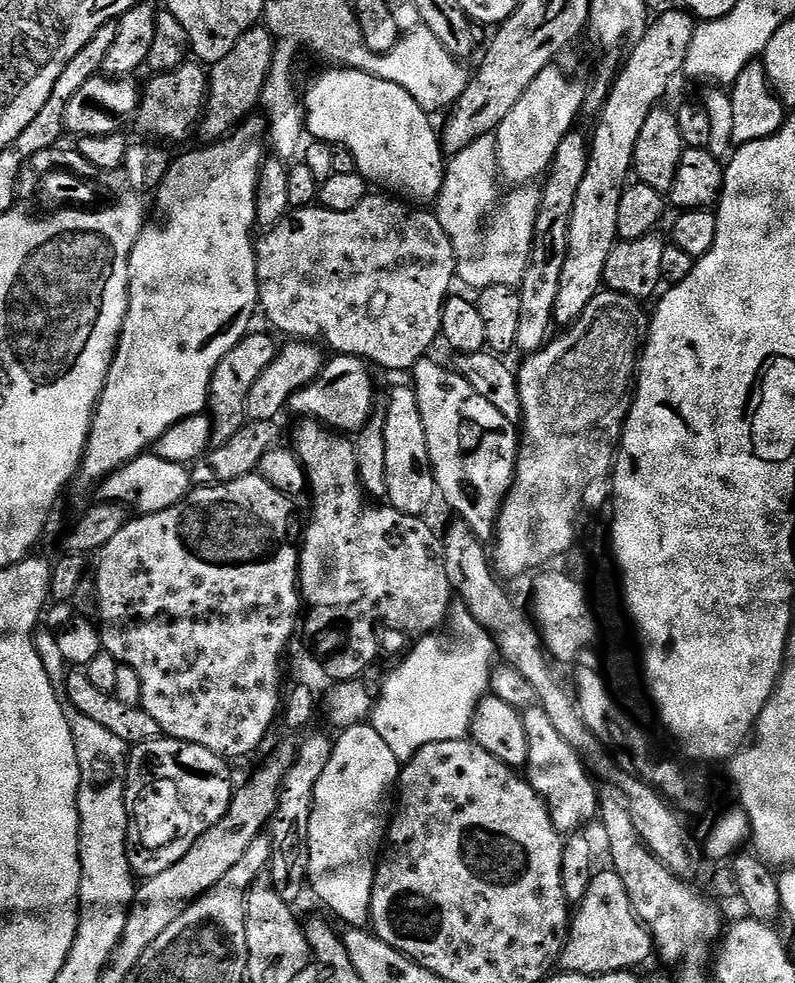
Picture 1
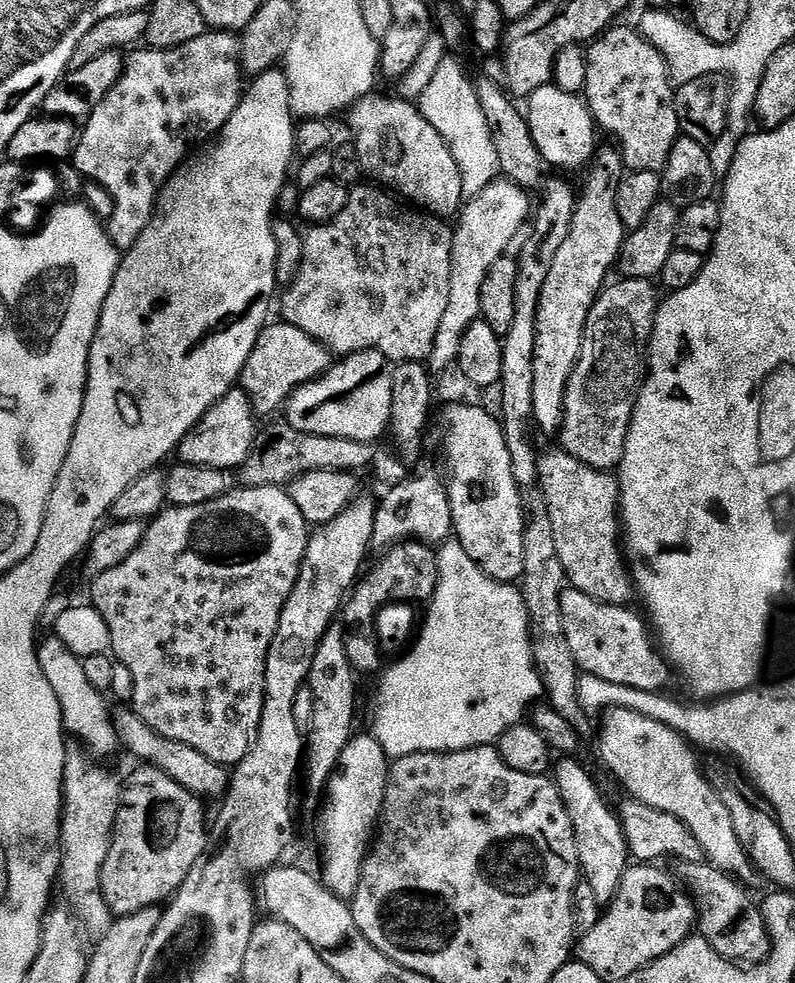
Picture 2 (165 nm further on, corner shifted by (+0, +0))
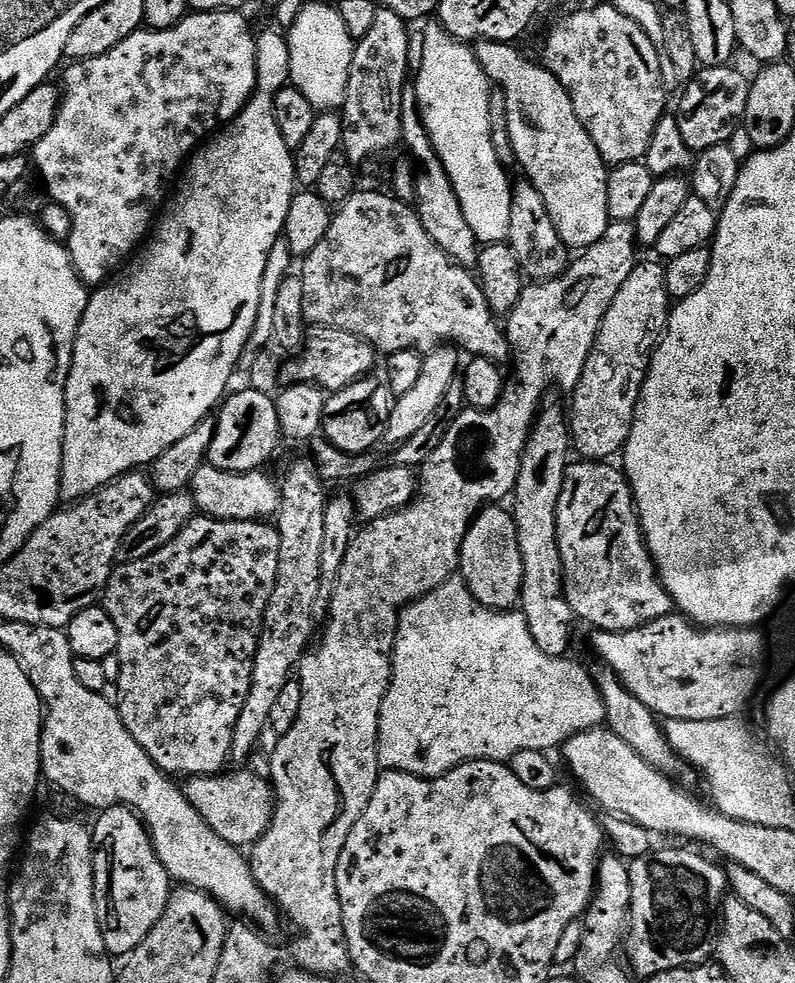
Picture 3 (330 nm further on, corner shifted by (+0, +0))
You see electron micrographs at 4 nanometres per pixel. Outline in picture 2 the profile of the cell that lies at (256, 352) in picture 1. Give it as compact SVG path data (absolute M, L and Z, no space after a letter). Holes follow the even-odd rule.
M279 321L269 323L260 332L258 342L247 359L246 366L241 372L243 383L253 380L254 384L250 390L251 395L262 396L266 392L261 380L268 380L268 400L272 404L285 403L293 390L316 380L322 373L327 372L332 364L331 353L324 345L310 338L304 331L299 330L292 324Z

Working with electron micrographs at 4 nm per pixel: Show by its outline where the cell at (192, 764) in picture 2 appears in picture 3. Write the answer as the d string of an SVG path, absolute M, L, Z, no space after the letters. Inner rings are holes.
M232 772L215 776L194 776L183 781L184 796L224 839L241 850L255 846L268 833L276 818L276 789L267 779L252 772Z

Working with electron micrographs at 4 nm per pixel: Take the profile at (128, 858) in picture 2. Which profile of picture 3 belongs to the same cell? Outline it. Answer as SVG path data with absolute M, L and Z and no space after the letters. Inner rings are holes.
M106 808L99 813L100 821L94 824L94 894L96 895L96 909L102 926L104 941L108 947L108 954L113 958L127 958L132 951L154 930L154 926L162 918L168 905L168 899L174 891L174 881L168 874L166 866L162 864L154 846L152 838L143 820L130 808Z

